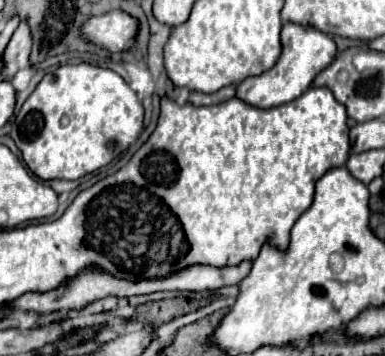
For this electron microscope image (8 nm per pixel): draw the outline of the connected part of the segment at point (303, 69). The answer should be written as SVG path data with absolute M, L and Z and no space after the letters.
M295 23L283 25L281 45L283 45L283 51L275 67L257 77L249 77L241 81L237 85L237 95L235 95L237 99L259 109L271 109L271 107L289 103L297 99L313 83L315 75L323 71L335 57L335 43L327 33L319 33L317 29L307 29Z

